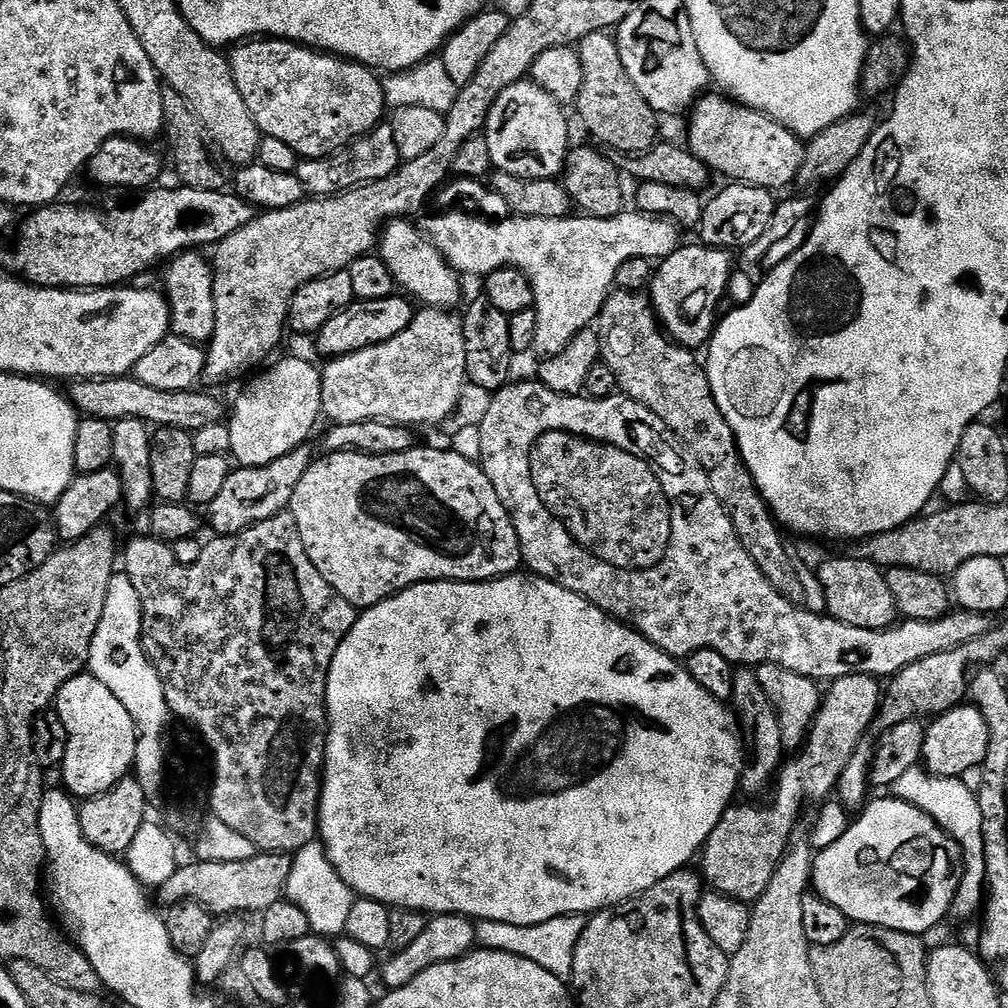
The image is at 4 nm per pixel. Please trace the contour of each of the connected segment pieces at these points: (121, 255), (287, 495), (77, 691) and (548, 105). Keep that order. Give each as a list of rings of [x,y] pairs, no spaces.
[[[165,186],[157,187],[155,190],[148,190],[143,193],[144,196],[137,204],[132,204],[129,208],[116,208],[113,212],[95,212],[94,209],[88,208],[56,208],[60,206],[41,206],[31,213],[32,216],[28,220],[28,225],[24,228],[24,233],[16,240],[16,249],[8,256],[8,264],[13,268],[11,271],[17,277],[23,278],[27,283],[36,285],[37,288],[62,288],[65,290],[95,290],[98,288],[111,288],[113,286],[124,286],[135,276],[143,274],[147,268],[152,268],[155,264],[163,265],[165,262],[171,261],[172,257],[179,256],[181,252],[190,252],[193,250],[204,250],[207,244],[217,246],[224,239],[230,238],[236,231],[242,230],[244,226],[250,223],[258,215],[257,209],[248,202],[243,196],[237,195],[235,191],[225,190],[223,192],[215,192],[214,190],[198,190],[197,188],[185,188],[176,186],[171,192]]]
[[[308,446],[296,448],[292,453],[261,468],[240,466],[229,471],[218,498],[214,498],[214,502],[206,508],[208,520],[216,531],[213,533],[217,537],[237,536],[250,526],[266,522],[285,511],[292,503],[294,490],[298,490],[298,482],[302,482],[302,474],[306,474],[306,470],[312,465],[314,453],[309,448]]]
[[[91,674],[75,676],[56,696],[55,715],[66,726],[66,758],[62,772],[72,776],[73,793],[101,794],[116,788],[138,760],[138,733],[130,710]]]
[[[525,78],[510,86],[510,90],[502,90],[502,98],[494,102],[482,133],[486,146],[490,146],[493,169],[522,180],[557,179],[570,151],[564,112],[561,104],[531,79]]]

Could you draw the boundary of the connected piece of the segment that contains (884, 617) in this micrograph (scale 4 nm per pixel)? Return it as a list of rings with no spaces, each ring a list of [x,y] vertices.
[[[828,560],[819,565],[820,588],[824,591],[827,615],[833,620],[855,628],[884,631],[897,623],[896,604],[886,583],[886,576],[877,565],[868,560]]]

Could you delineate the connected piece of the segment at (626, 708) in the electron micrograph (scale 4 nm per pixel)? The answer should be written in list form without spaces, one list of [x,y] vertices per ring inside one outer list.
[[[513,574],[513,575],[511,575],[511,576],[501,576],[501,577],[500,577],[500,579],[499,579],[499,580],[482,580],[482,581],[479,581],[479,582],[465,582],[465,581],[462,581],[462,580],[427,580],[427,582],[426,582],[426,583],[424,583],[424,584],[416,584],[416,585],[414,585],[414,587],[413,587],[413,588],[407,588],[407,589],[406,589],[406,590],[402,590],[402,591],[401,591],[401,592],[397,592],[397,593],[396,593],[396,595],[395,595],[395,596],[392,596],[392,597],[391,597],[391,598],[389,598],[389,599],[388,599],[388,600],[383,600],[383,601],[382,601],[382,602],[381,602],[381,603],[380,603],[380,604],[375,604],[375,605],[374,605],[374,606],[373,606],[373,608],[365,608],[365,609],[363,609],[363,611],[361,611],[361,612],[360,612],[360,613],[359,613],[359,615],[357,615],[357,617],[356,617],[356,621],[355,621],[355,622],[354,622],[354,626],[353,626],[353,627],[352,627],[352,629],[350,629],[350,631],[349,631],[349,632],[348,632],[348,633],[347,633],[347,634],[346,634],[346,638],[345,638],[345,639],[344,639],[344,641],[343,641],[343,642],[342,642],[342,646],[338,646],[338,650],[337,650],[337,651],[336,651],[336,653],[335,653],[335,654],[334,654],[334,662],[333,662],[333,663],[332,663],[332,665],[331,665],[331,666],[330,666],[330,674],[329,674],[329,675],[328,675],[328,685],[327,685],[327,686],[326,686],[326,739],[325,739],[325,741],[324,741],[324,770],[323,770],[323,773],[322,773],[322,783],[321,783],[321,786],[320,786],[320,818],[319,818],[319,821],[318,821],[318,836],[319,836],[319,839],[320,839],[320,840],[321,840],[321,841],[322,841],[322,843],[323,843],[323,845],[324,845],[324,853],[325,853],[325,854],[326,854],[326,855],[327,855],[327,856],[328,856],[328,857],[329,857],[329,858],[330,858],[330,862],[331,862],[331,863],[332,863],[332,865],[333,865],[333,866],[334,866],[334,870],[335,870],[335,871],[336,871],[336,873],[338,873],[338,874],[339,874],[339,875],[340,875],[340,877],[341,877],[341,878],[342,878],[342,882],[344,882],[344,883],[345,883],[345,884],[346,884],[346,886],[347,886],[347,887],[348,887],[348,888],[350,888],[350,889],[352,889],[352,891],[353,891],[353,893],[355,893],[355,895],[356,895],[356,896],[357,896],[357,897],[360,897],[360,898],[363,898],[363,899],[366,899],[366,900],[376,900],[376,901],[377,901],[377,902],[378,902],[378,903],[380,903],[380,904],[386,904],[386,905],[388,905],[388,907],[389,907],[389,909],[392,909],[392,910],[407,910],[407,911],[409,911],[409,912],[418,912],[418,913],[421,913],[421,914],[443,914],[443,915],[445,915],[445,916],[466,916],[466,917],[469,917],[469,918],[471,918],[471,919],[472,919],[472,920],[473,920],[473,921],[476,921],[476,922],[481,922],[481,921],[480,921],[480,920],[489,920],[489,922],[490,922],[490,923],[492,923],[492,924],[508,924],[508,925],[507,925],[507,927],[508,927],[508,928],[509,928],[509,929],[514,929],[514,928],[533,928],[533,927],[534,927],[534,926],[538,926],[538,925],[539,925],[539,924],[541,924],[541,923],[542,923],[542,922],[550,922],[550,921],[551,921],[551,920],[554,920],[554,919],[556,919],[556,918],[558,918],[558,917],[559,917],[559,916],[584,916],[584,915],[585,915],[585,914],[595,914],[595,913],[597,913],[597,912],[602,912],[602,911],[605,911],[605,910],[612,910],[612,909],[615,909],[615,908],[616,908],[616,907],[617,907],[617,906],[619,906],[619,905],[621,905],[621,904],[623,904],[623,903],[624,903],[624,901],[625,901],[625,900],[632,900],[632,899],[633,899],[633,898],[634,898],[634,897],[635,897],[635,896],[641,896],[641,895],[642,895],[642,893],[644,893],[644,892],[645,892],[645,891],[646,891],[646,890],[650,890],[650,889],[651,889],[651,888],[653,888],[653,886],[654,886],[654,885],[656,885],[656,884],[657,884],[657,883],[658,883],[658,881],[660,881],[660,880],[664,880],[664,879],[665,879],[665,878],[666,878],[666,877],[667,877],[667,876],[669,876],[669,875],[670,875],[670,874],[674,874],[674,873],[675,873],[675,872],[679,872],[679,871],[681,871],[681,870],[684,870],[684,869],[687,869],[687,868],[688,868],[688,867],[689,867],[689,865],[691,865],[691,864],[688,864],[688,863],[690,863],[690,862],[691,862],[691,860],[692,860],[692,859],[694,859],[694,858],[695,858],[695,856],[696,856],[696,859],[697,859],[697,856],[698,856],[698,853],[699,853],[699,852],[700,852],[700,851],[701,851],[701,849],[703,849],[703,846],[704,846],[704,844],[705,844],[705,842],[706,842],[706,841],[707,841],[707,840],[708,840],[708,839],[709,839],[709,838],[710,838],[710,834],[711,834],[711,833],[712,833],[712,831],[713,831],[713,830],[714,830],[714,826],[718,826],[718,822],[719,822],[719,821],[720,821],[720,819],[721,819],[721,818],[722,818],[722,817],[724,817],[724,812],[725,812],[725,810],[726,810],[726,809],[728,809],[728,808],[729,808],[729,807],[730,807],[730,805],[731,805],[731,804],[732,804],[732,803],[733,803],[733,800],[732,800],[732,795],[734,795],[734,794],[735,794],[735,792],[738,792],[738,785],[739,785],[739,783],[740,783],[740,770],[741,770],[741,767],[742,767],[742,749],[741,749],[741,746],[740,746],[740,741],[739,741],[739,739],[738,739],[738,736],[737,736],[737,733],[736,733],[736,732],[735,732],[735,731],[734,731],[734,728],[733,728],[733,725],[732,725],[732,724],[731,724],[731,723],[730,723],[730,716],[729,716],[729,713],[728,713],[728,712],[727,712],[727,711],[726,711],[726,708],[725,708],[725,705],[724,705],[724,704],[723,704],[723,703],[720,703],[720,702],[719,702],[719,701],[715,701],[715,700],[713,700],[713,699],[712,699],[712,697],[711,697],[711,696],[708,696],[708,695],[707,695],[707,694],[706,694],[706,693],[705,693],[705,692],[704,692],[704,691],[702,691],[702,690],[701,690],[701,689],[700,689],[700,688],[699,688],[699,687],[697,687],[697,685],[696,685],[696,683],[694,683],[694,681],[692,681],[692,679],[691,679],[691,678],[690,678],[690,674],[689,674],[689,673],[688,673],[688,671],[686,671],[686,670],[685,670],[685,669],[684,669],[684,668],[683,668],[683,667],[681,667],[681,665],[680,665],[680,668],[679,668],[679,666],[678,666],[678,665],[676,665],[676,664],[679,664],[679,663],[677,663],[677,661],[676,661],[676,660],[675,660],[675,659],[673,659],[673,657],[671,657],[671,656],[668,656],[668,655],[667,655],[667,654],[665,654],[665,653],[664,653],[664,652],[659,652],[659,651],[658,651],[658,649],[656,649],[656,647],[654,647],[654,646],[653,646],[653,644],[652,644],[652,643],[650,643],[650,642],[649,642],[649,641],[648,641],[648,640],[646,640],[646,639],[644,639],[644,637],[643,637],[643,636],[641,636],[641,635],[640,635],[640,633],[639,633],[639,632],[634,632],[634,631],[632,631],[632,629],[631,629],[631,628],[629,628],[629,627],[627,627],[627,626],[625,626],[625,625],[623,625],[623,624],[621,624],[621,623],[620,623],[620,621],[618,621],[618,620],[614,620],[614,619],[611,619],[611,618],[610,618],[610,617],[609,617],[609,616],[607,616],[607,615],[606,615],[606,614],[605,614],[605,612],[604,612],[604,611],[603,611],[603,610],[601,610],[601,609],[600,609],[600,608],[595,608],[595,607],[594,607],[594,606],[593,606],[593,604],[591,604],[591,603],[590,603],[590,601],[589,601],[589,600],[583,600],[583,598],[581,598],[581,597],[580,597],[580,596],[579,596],[579,595],[578,595],[578,594],[574,594],[574,593],[573,593],[573,592],[571,592],[571,591],[570,591],[570,590],[566,590],[566,589],[565,589],[565,588],[564,588],[564,587],[562,587],[562,585],[561,585],[561,584],[556,584],[556,583],[554,583],[554,581],[553,581],[553,580],[542,580],[542,579],[540,579],[540,577],[538,577],[538,576],[533,576],[533,575],[531,575],[531,574],[523,574],[523,575],[524,575],[524,576],[520,576],[520,575],[521,575],[521,574]]]

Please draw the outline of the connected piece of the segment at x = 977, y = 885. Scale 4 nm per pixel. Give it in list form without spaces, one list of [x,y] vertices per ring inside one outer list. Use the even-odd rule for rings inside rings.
[[[921,767],[912,768],[894,786],[895,799],[912,805],[933,820],[939,828],[944,829],[949,837],[958,845],[962,853],[962,875],[956,885],[956,898],[952,902],[953,913],[961,916],[961,921],[968,922],[973,919],[974,912],[979,913],[982,901],[986,895],[984,886],[984,843],[982,842],[982,816],[978,807],[975,791],[968,788],[963,779],[934,776]]]

